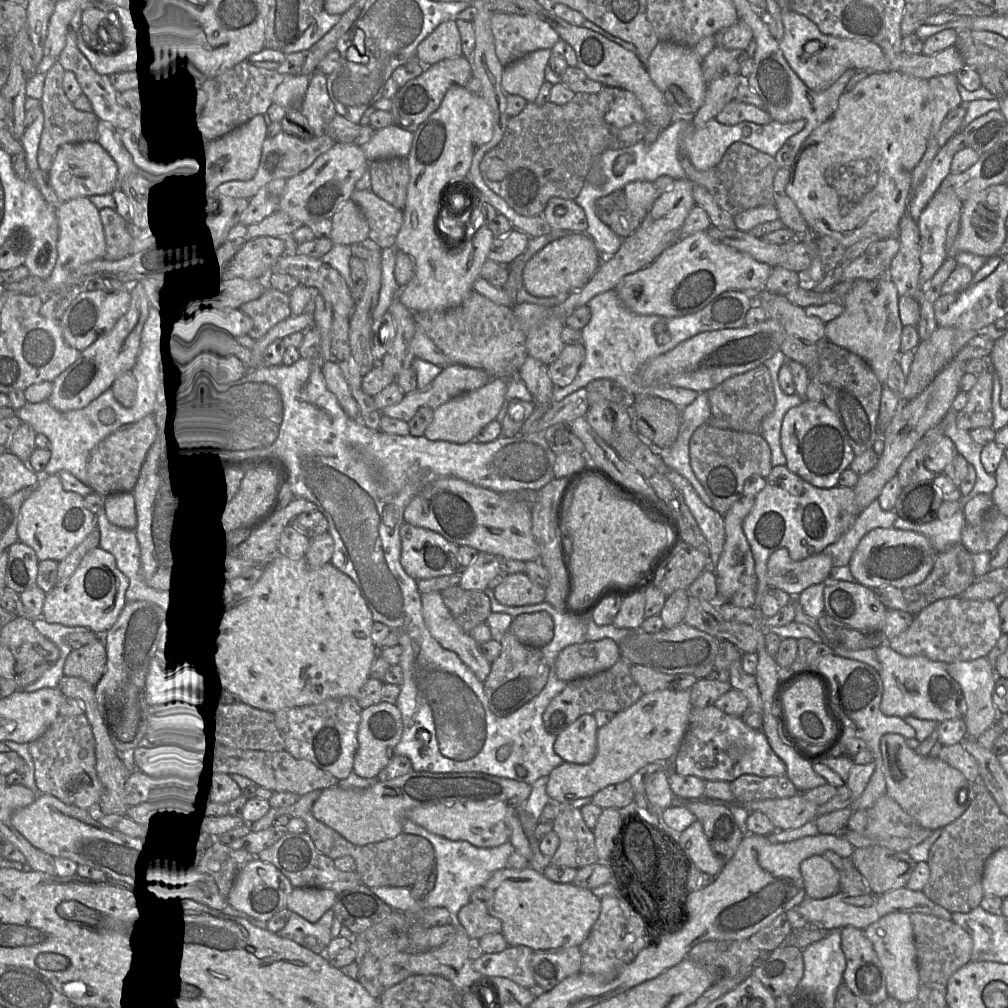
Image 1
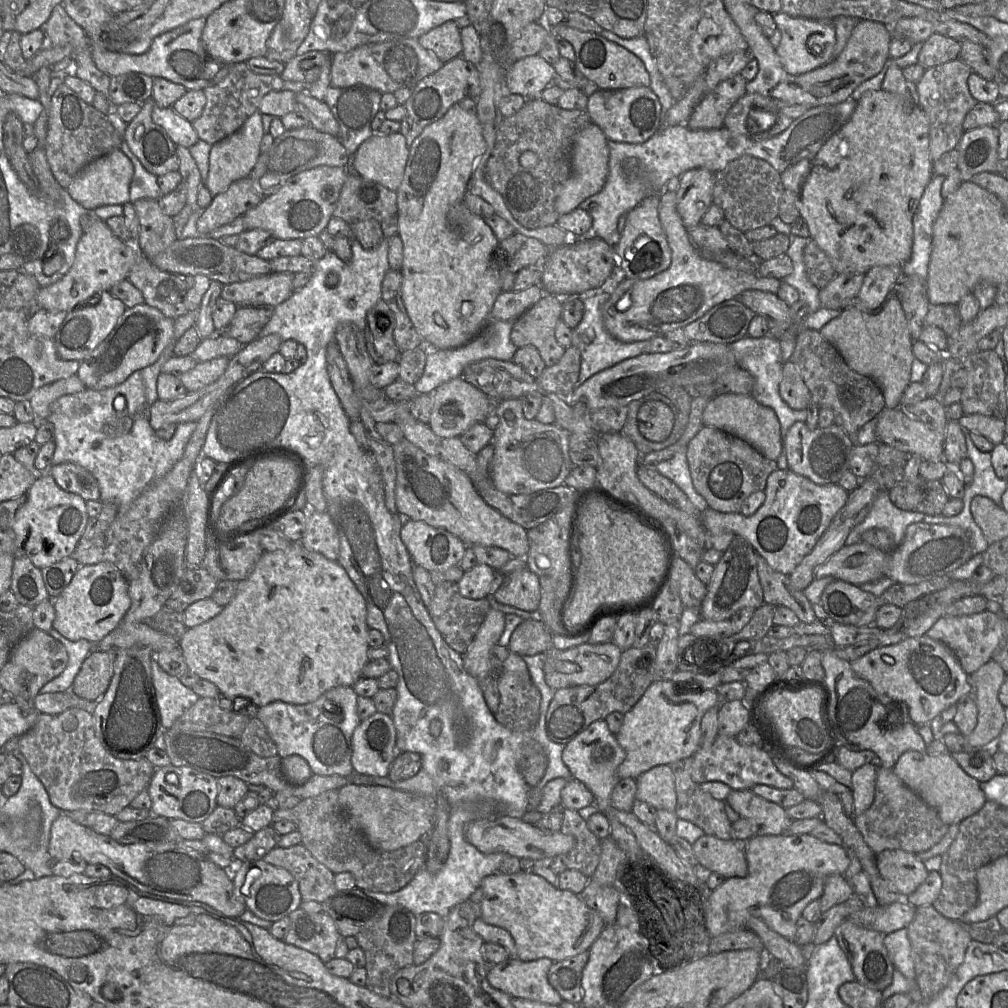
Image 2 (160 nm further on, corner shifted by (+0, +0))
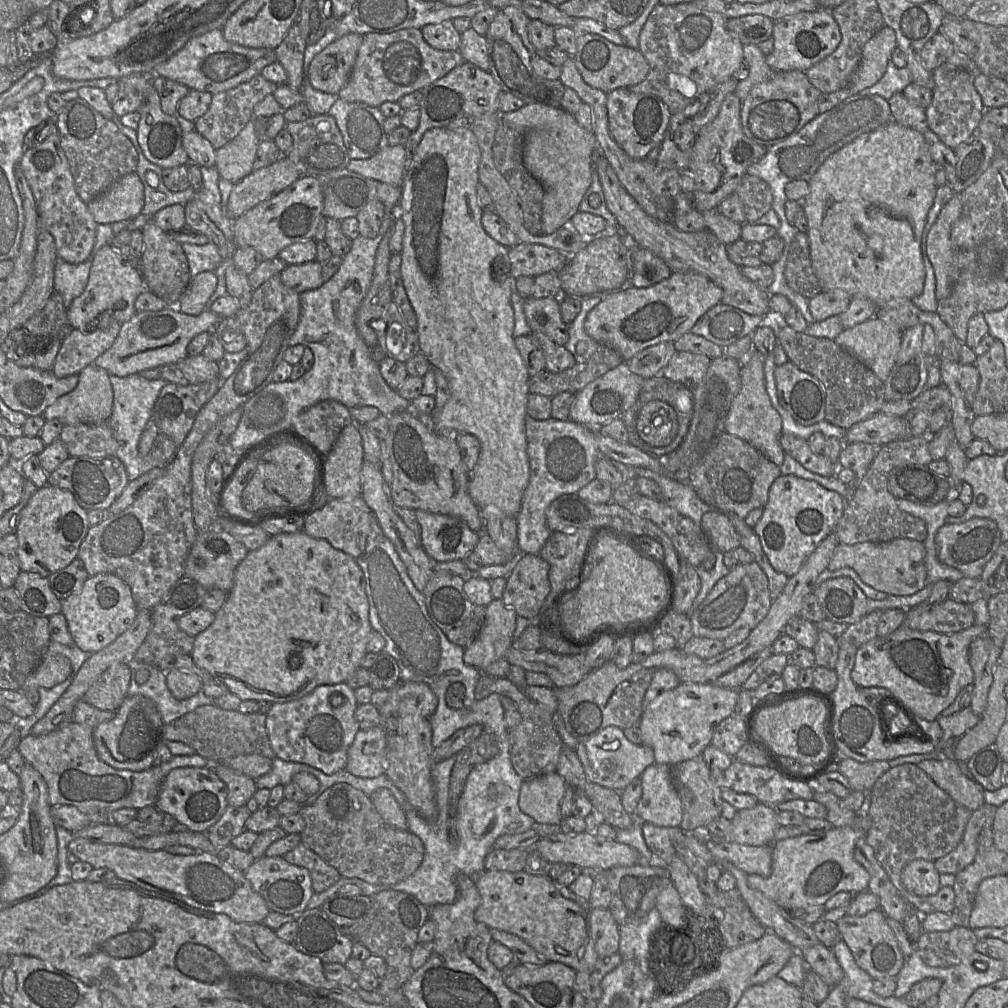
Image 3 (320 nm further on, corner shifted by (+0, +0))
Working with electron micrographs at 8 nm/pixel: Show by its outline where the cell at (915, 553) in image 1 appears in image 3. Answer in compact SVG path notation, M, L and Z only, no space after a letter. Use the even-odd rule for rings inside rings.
M972 518L964 523L945 524L935 537L936 554L939 561L960 570L967 578L980 578L985 564L1001 545L1001 533L996 524L988 518Z

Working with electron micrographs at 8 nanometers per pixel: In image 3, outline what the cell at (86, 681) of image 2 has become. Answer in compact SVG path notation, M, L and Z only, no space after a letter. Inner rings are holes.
M115 663L90 686L83 699L100 710L116 711L128 695L130 680L128 664Z

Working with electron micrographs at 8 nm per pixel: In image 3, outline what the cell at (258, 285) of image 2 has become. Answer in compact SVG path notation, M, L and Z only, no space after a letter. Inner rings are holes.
M318 261L288 264L280 276L285 286L300 294L319 288L325 283L322 277L322 263Z

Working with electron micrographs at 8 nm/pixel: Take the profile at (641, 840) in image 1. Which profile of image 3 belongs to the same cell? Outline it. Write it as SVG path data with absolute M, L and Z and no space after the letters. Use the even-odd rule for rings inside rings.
M689 910L682 925L662 924L649 940L648 968L661 994L676 994L695 978L712 971L725 950L719 922L714 917L704 917Z

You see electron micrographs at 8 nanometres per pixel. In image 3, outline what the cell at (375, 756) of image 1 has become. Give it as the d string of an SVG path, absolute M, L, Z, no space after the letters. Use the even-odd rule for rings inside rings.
M381 726L359 730L348 749L345 770L361 778L376 778L385 774L386 734Z

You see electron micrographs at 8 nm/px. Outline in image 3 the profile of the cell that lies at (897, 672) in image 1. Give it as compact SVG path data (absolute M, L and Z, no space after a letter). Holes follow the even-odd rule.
M974 624L953 634L900 627L858 648L851 679L859 688L887 691L907 708L906 716L916 722L935 721L965 686L974 683L969 647L981 635L987 635L987 626Z

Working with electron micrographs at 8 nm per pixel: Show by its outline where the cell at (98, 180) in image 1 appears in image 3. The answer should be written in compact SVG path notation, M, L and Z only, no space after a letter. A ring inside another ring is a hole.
M136 172L119 178L105 193L87 203L98 224L112 224L142 213L143 184Z

